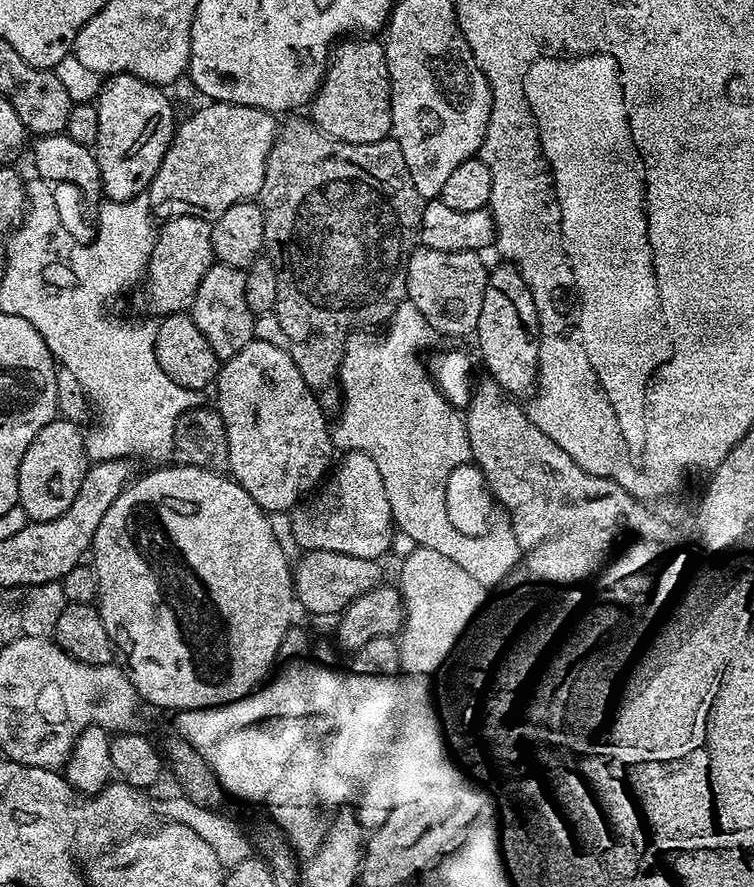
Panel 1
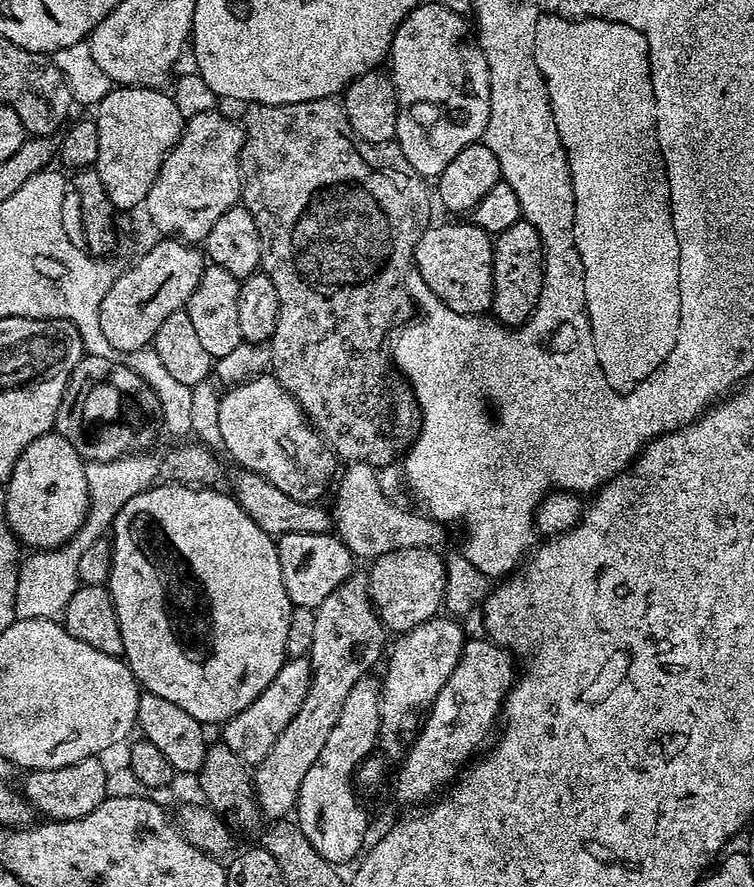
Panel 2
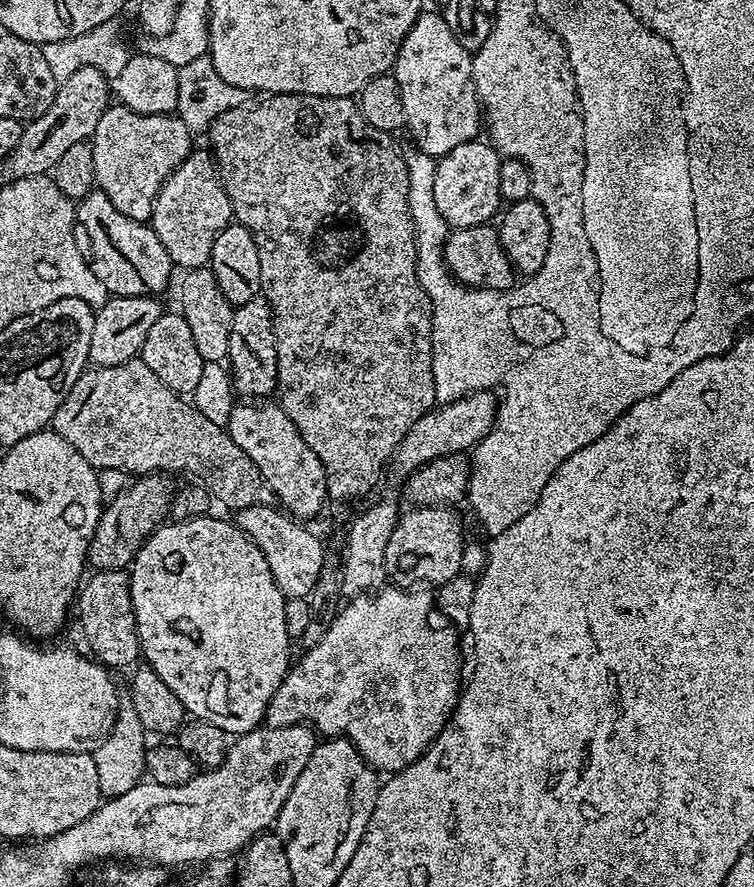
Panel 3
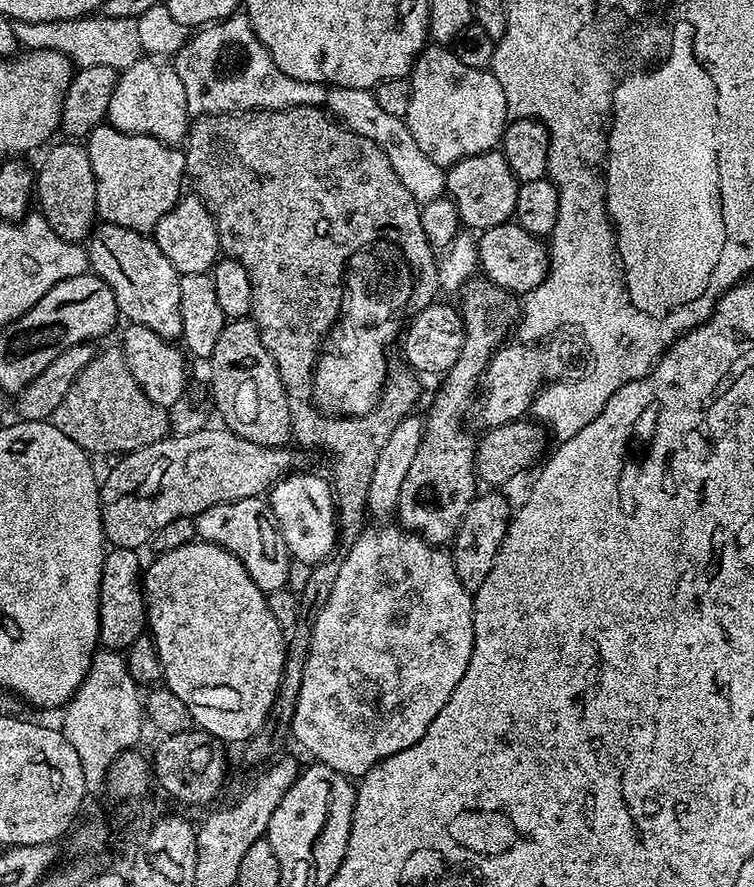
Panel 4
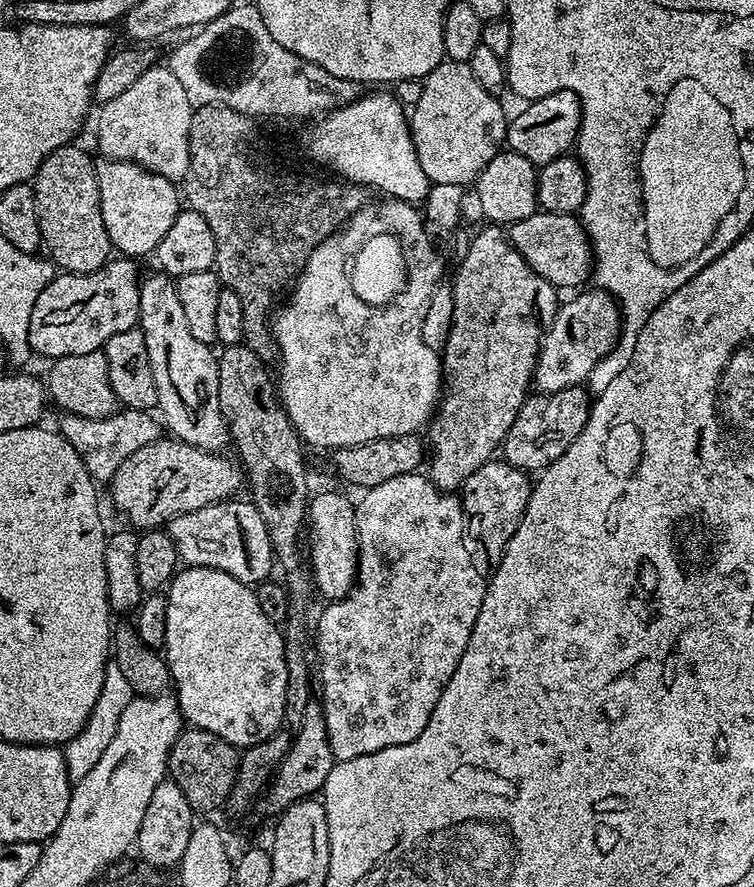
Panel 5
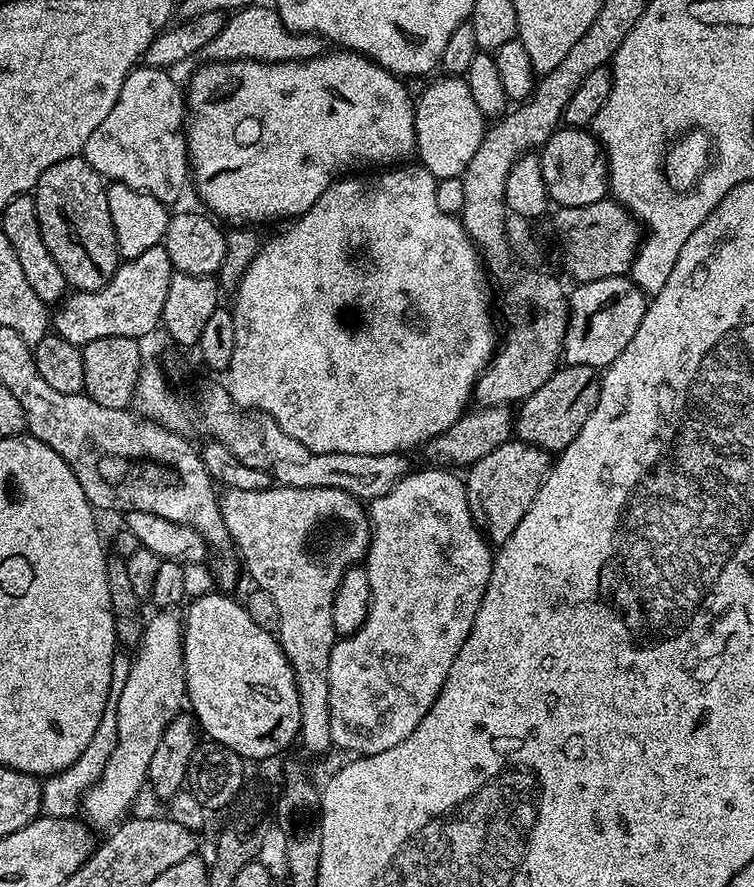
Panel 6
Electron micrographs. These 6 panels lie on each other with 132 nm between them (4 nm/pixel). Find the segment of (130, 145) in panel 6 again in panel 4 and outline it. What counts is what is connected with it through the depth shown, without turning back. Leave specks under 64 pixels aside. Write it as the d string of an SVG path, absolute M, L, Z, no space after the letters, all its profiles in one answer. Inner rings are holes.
M141 58L121 71L106 120L126 134L142 134L158 138L163 144L179 145L187 137L190 115L182 81L173 65L156 58Z

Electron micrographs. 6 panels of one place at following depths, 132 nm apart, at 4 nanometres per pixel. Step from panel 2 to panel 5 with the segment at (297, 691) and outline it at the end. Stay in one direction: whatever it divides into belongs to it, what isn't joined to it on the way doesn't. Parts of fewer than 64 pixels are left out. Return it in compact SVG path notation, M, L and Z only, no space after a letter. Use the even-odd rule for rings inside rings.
M420 472L402 474L398 478L390 478L390 482L382 482L379 486L367 489L364 496L356 504L356 533L360 547L360 561L356 567L356 585L348 591L348 595L340 600L333 600L328 609L314 624L314 660L320 663L320 697L319 703L324 709L326 730L330 738L330 750L337 761L353 760L362 754L374 754L378 750L386 750L390 746L402 746L414 742L422 730L426 730L426 722L430 722L430 714L434 714L434 706L458 662L462 658L462 650L466 650L466 642L470 642L470 634L474 630L474 622L478 622L478 610L482 610L482 598L488 585L485 573L476 569L468 548L464 545L466 537L466 521L464 506L459 495L443 492L427 475Z

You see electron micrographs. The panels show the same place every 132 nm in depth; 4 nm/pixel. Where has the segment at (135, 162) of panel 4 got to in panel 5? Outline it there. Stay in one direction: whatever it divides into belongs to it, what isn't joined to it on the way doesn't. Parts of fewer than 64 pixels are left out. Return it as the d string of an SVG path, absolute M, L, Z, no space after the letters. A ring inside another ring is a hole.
M107 158L96 164L96 177L102 222L106 222L106 234L113 249L124 258L151 257L182 210L181 189L173 181L142 166Z

